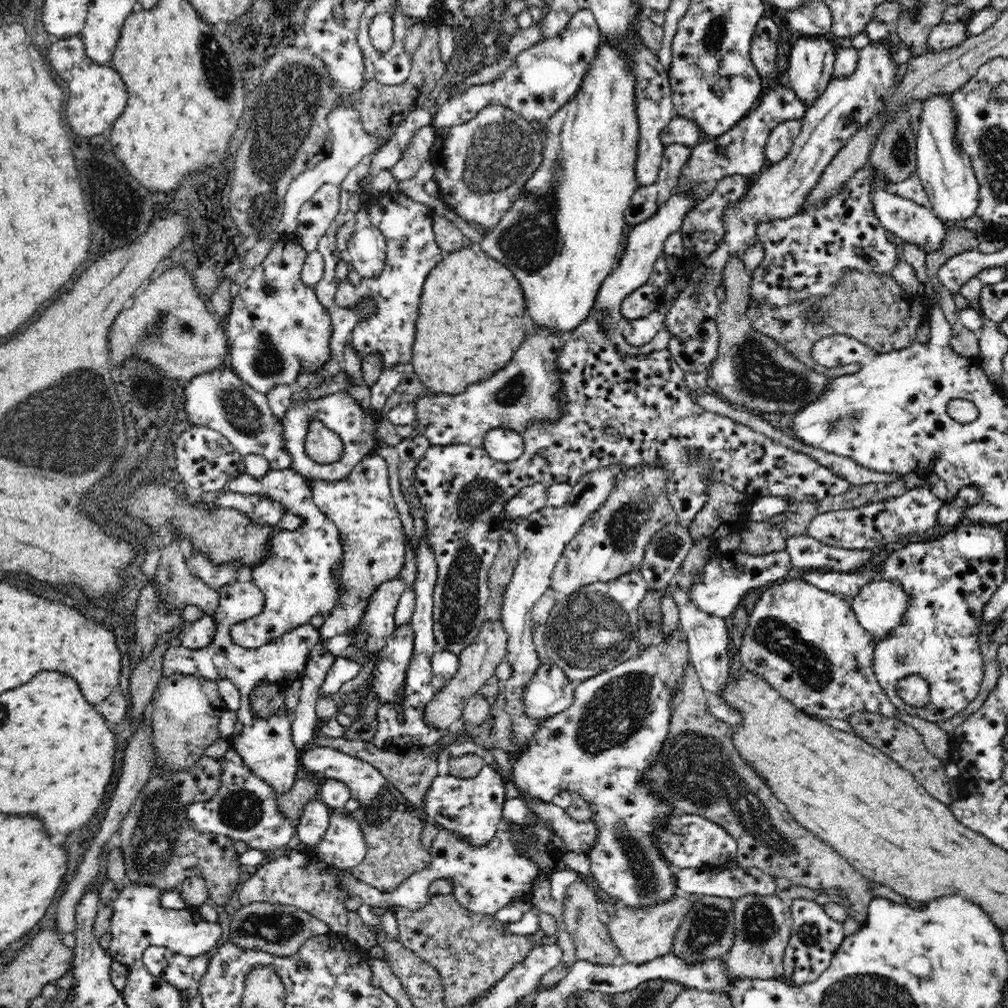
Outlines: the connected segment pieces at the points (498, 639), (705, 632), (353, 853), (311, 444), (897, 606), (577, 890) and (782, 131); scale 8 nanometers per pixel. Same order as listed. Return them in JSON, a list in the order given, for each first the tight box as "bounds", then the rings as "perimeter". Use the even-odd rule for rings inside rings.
[{"bounds":[423,620,507,730],"perimeter":[[[486,620],[471,646],[458,654],[459,666],[456,674],[448,680],[446,686],[436,691],[423,710],[423,721],[431,728],[444,730],[452,728],[456,720],[463,718],[463,706],[466,701],[486,684],[486,680],[495,674],[498,663],[507,654],[507,632],[501,620]]]},{"bounds":[664,585,730,698],"perimeter":[[[670,585],[664,591],[673,591],[672,595],[680,604],[679,613],[681,628],[688,642],[689,660],[694,665],[694,670],[698,675],[702,688],[712,692],[714,696],[720,698],[722,690],[730,682],[730,658],[728,657],[728,632],[724,619],[719,616],[705,613],[699,609],[690,599],[688,593],[684,593],[680,588],[672,589]]]},{"bounds":[314,810,366,871],"perimeter":[[[326,810],[327,829],[314,849],[317,856],[328,864],[332,864],[341,870],[350,871],[354,866],[362,862],[366,855],[366,841],[359,828],[358,815],[344,813],[342,810]]]},{"bounds":[305,419,344,464],"perimeter":[[[308,419],[305,450],[314,462],[326,464],[340,458],[340,454],[344,453],[344,444],[322,421]]]},{"bounds":[849,579,912,642],"perimeter":[[[881,579],[878,582],[866,584],[849,602],[858,622],[880,642],[889,637],[897,626],[904,624],[905,614],[909,610],[909,605],[912,604],[912,592],[906,591],[898,581]]]},{"bounds":[563,880,627,966],"perimeter":[[[579,880],[570,884],[563,902],[566,930],[575,944],[577,960],[586,960],[592,964],[612,966],[622,965],[627,962],[620,954],[620,949],[612,941],[612,937],[608,934],[608,929],[600,922],[598,913],[601,910],[601,905],[587,884]]]},{"bounds":[765,120,802,164],"perimeter":[[[785,120],[770,132],[765,146],[768,164],[778,164],[789,153],[794,139],[800,134],[802,123],[799,120]]]}]

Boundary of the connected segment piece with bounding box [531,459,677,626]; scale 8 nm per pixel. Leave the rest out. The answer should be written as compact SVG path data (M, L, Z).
M664 459L619 470L606 502L583 522L578 534L570 539L560 555L550 586L532 607L535 624L544 626L556 603L562 602L574 591L586 588L588 583L610 582L626 573L640 572L645 550L649 548L652 538L658 530L677 519L669 500L670 480L672 471L668 470Z

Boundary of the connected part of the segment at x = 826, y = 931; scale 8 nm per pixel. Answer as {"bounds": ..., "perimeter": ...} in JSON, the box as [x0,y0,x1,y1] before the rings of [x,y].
{"bounds":[779,899,846,986],"perimeter":[[[793,899],[789,901],[792,909],[791,935],[784,949],[779,972],[783,973],[790,983],[801,986],[815,982],[830,966],[834,953],[846,938],[844,936],[844,926],[836,922],[826,913],[823,906],[819,906],[814,900]]]}

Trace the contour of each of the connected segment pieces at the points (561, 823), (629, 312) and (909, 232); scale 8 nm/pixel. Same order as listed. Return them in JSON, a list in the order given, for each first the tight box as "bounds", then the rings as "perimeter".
[{"bounds":[503,778,598,853],"perimeter":[[[513,778],[503,780],[506,787],[506,798],[521,797],[530,810],[540,817],[544,823],[549,823],[552,830],[562,839],[569,852],[588,853],[596,843],[598,836],[598,825],[596,821],[590,819],[586,822],[576,822],[572,820],[566,811],[553,802],[543,804],[542,801],[528,800],[518,793],[518,789],[514,784]]]},{"bounds":[621,257,668,319],"perimeter":[[[662,257],[653,264],[649,279],[631,292],[621,302],[621,313],[624,319],[636,319],[652,314],[662,303],[662,295],[668,284],[668,269]]]},{"bounds":[872,188,945,254],"perimeter":[[[878,188],[872,194],[872,197],[874,213],[878,215],[878,220],[880,220],[882,226],[895,240],[918,243],[926,251],[926,254],[939,249],[945,236],[944,223],[928,208],[920,206],[910,199],[888,193],[884,188]]]}]

